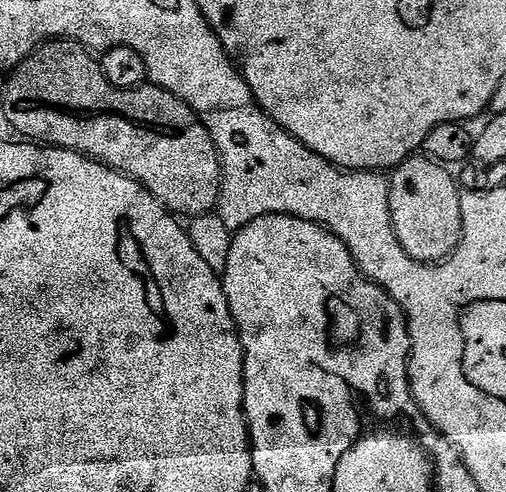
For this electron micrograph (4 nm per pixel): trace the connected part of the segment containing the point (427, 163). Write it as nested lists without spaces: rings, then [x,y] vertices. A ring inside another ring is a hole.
[[[413,154],[391,169],[390,214],[392,225],[410,258],[439,262],[447,258],[462,238],[462,188],[441,161],[424,154]]]

